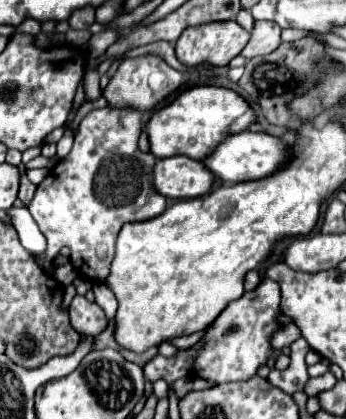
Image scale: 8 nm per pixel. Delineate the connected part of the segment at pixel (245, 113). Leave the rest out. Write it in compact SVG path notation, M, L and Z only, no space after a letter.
M214 84L192 86L184 90L172 104L164 106L150 118L148 140L156 158L182 154L192 160L204 160L208 154L214 152L214 148L218 148L222 140L226 140L226 136L246 132L254 122L254 108L238 92Z

